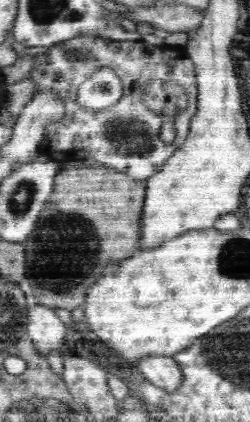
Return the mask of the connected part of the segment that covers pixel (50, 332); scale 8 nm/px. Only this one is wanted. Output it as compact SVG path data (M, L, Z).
M35 306L29 308L27 338L41 354L51 354L60 350L67 336L67 326L52 308Z

